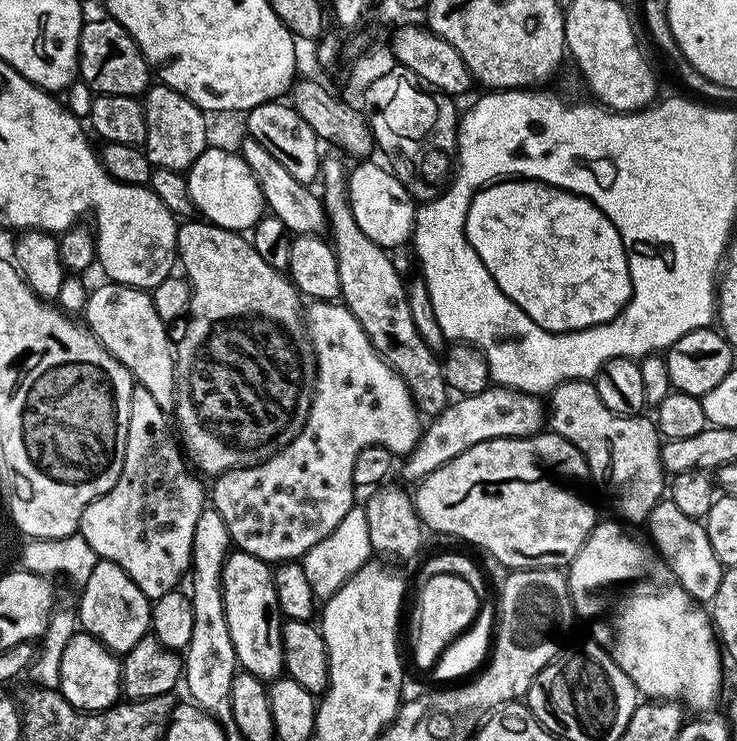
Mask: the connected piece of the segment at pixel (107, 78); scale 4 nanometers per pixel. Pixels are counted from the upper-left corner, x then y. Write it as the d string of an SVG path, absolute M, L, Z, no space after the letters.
M111 18L85 19L78 42L78 76L92 94L122 94L143 97L154 80L148 60L123 26Z

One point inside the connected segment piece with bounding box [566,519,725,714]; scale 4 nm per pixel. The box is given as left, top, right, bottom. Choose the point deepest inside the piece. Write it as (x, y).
(661, 639)

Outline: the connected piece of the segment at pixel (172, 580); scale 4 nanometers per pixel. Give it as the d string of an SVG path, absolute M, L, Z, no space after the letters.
M133 387L130 398L130 430L126 434L126 458L122 462L122 474L118 482L106 494L82 510L78 534L90 544L99 559L114 562L146 594L149 601L155 602L166 594L181 587L180 579L189 575L192 567L192 543L194 525L198 523L198 514L206 507L206 488L200 485L201 477L184 465L185 453L174 435L174 428L168 425L169 417L154 402L150 390Z

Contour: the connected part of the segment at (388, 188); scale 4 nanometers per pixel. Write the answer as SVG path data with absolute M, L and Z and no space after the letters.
M360 162L355 165L356 169L347 173L347 189L349 205L353 210L354 218L358 226L371 241L385 250L402 245L416 230L416 219L418 216L418 204L413 200L411 194L402 186L402 182L383 163L368 164L372 162Z

